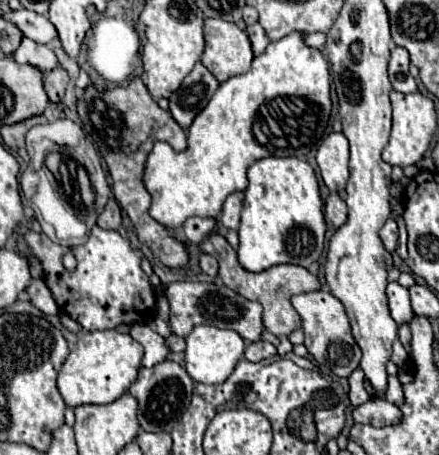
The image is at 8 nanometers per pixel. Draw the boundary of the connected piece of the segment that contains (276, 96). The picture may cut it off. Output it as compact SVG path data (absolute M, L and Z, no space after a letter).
M291 32L281 40L269 42L267 50L253 58L251 68L223 82L209 104L197 114L187 134L187 150L175 152L167 142L157 142L147 158L145 186L153 196L149 214L167 228L181 226L189 216L217 218L223 202L233 192L247 188L247 168L267 156L305 158L307 152L323 138L331 114L331 72L323 52L305 44L303 32Z

